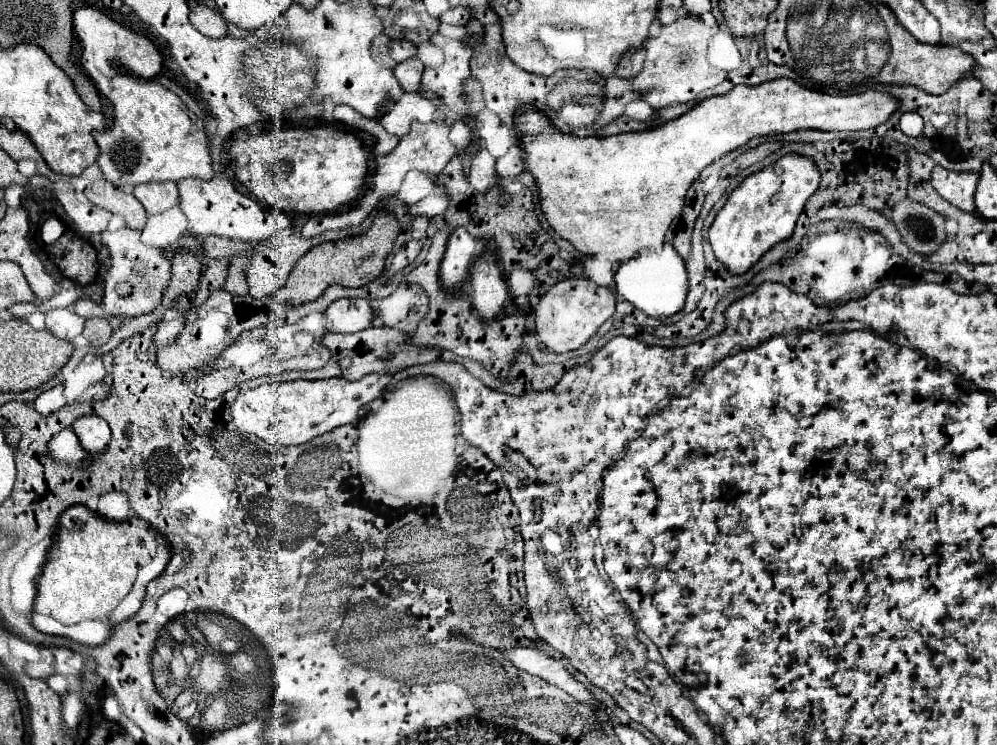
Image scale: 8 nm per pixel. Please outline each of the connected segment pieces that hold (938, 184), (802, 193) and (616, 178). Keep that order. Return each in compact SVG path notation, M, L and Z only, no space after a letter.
M935 166L931 184L953 206L957 206L965 212L975 212L973 194L977 188L977 178L979 178L979 174L975 174L975 172L951 172L941 166Z
M787 154L773 166L747 176L731 192L709 228L709 242L717 260L733 270L733 274L747 272L771 246L793 234L803 206L819 188L819 182L821 172L817 170L817 164L801 154Z
M777 78L759 86L735 86L723 96L713 96L699 102L683 116L643 132L625 132L607 138L577 138L555 130L543 114L533 110L533 106L521 106L517 110L515 130L525 140L525 162L537 180L541 210L555 232L585 256L601 256L613 264L623 264L635 258L641 250L663 246L665 232L677 214L681 214L685 194L699 172L751 138L797 130L833 132L877 128L895 112L895 108L897 100L879 90L851 96L825 96L823 92L813 92L799 86L791 78Z

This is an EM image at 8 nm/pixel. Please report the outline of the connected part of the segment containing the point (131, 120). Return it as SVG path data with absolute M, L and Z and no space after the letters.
M121 74L119 96L111 98L111 102L115 108L115 124L105 132L95 130L92 134L99 146L97 164L117 188L145 182L177 182L183 178L209 180L213 176L203 120L177 94L153 80Z

